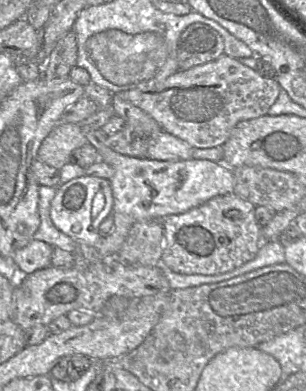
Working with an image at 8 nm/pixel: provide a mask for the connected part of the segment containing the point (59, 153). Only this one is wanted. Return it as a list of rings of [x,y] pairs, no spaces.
[[[58,123],[44,138],[37,159],[57,170],[69,163],[72,152],[88,140],[81,126],[77,123]]]

